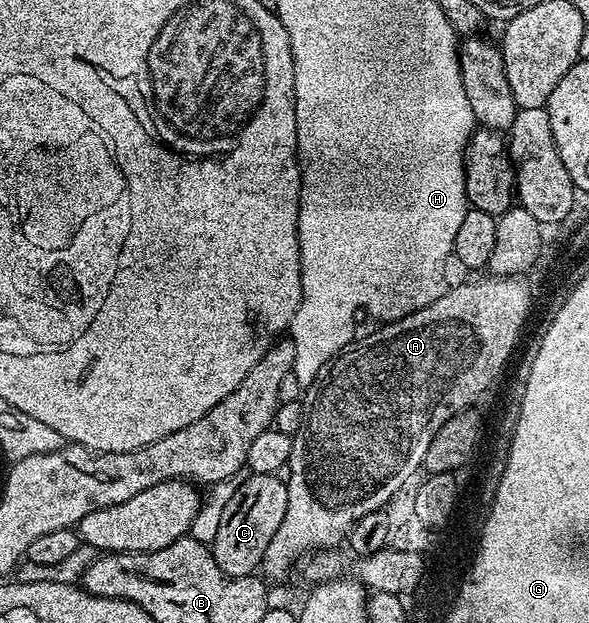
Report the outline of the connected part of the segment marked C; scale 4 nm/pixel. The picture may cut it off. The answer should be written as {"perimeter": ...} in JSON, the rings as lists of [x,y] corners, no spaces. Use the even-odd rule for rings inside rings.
{"perimeter":[[[250,474],[242,478],[235,489],[235,497],[231,497],[231,501],[227,501],[227,509],[223,509],[219,533],[215,533],[215,541],[211,545],[215,565],[219,565],[221,572],[230,579],[254,574],[260,568],[263,553],[267,553],[267,545],[271,545],[271,537],[275,537],[286,513],[287,482],[284,478],[278,474]]]}

